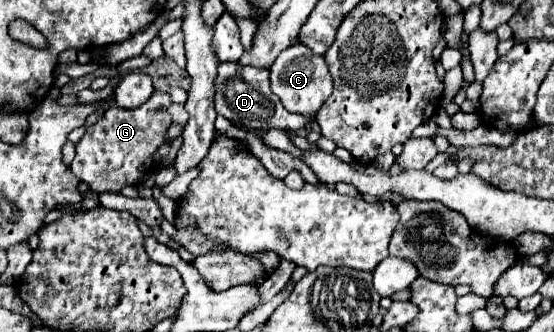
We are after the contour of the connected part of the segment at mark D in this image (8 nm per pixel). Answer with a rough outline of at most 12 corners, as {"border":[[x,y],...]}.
{"border":[[219,63],[215,111],[251,129],[303,129],[269,71]]}

